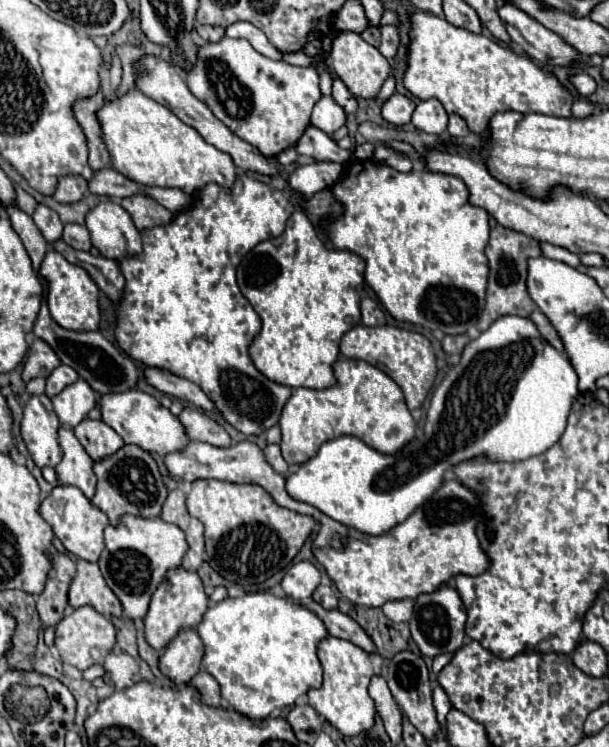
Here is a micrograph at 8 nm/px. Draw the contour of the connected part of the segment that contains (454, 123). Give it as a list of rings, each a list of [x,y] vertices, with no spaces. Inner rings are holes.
[[[451,114],[451,116],[449,116],[447,132],[449,132],[451,136],[455,136],[455,138],[465,138],[465,136],[469,134],[469,128],[467,128],[467,122],[465,122],[461,116]]]

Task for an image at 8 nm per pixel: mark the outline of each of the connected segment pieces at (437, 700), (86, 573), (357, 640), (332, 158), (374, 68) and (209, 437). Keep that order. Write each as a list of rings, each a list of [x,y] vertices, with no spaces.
[[[435,688],[435,692],[433,692],[433,704],[435,704],[435,710],[437,710],[437,718],[443,724],[443,718],[447,716],[447,710],[451,710],[451,702],[449,702],[449,698],[447,698],[447,694],[445,694],[443,688]]]
[[[77,560],[77,576],[71,582],[69,588],[69,604],[73,608],[81,606],[93,606],[97,612],[101,612],[105,618],[113,618],[117,614],[123,616],[123,606],[119,598],[113,594],[113,590],[105,584],[105,578],[99,572],[99,566],[87,560]]]
[[[317,602],[307,604],[307,608],[313,610],[313,612],[325,622],[325,626],[327,626],[327,630],[329,630],[331,636],[349,640],[349,642],[361,646],[361,648],[367,650],[367,652],[373,652],[373,650],[375,650],[373,640],[365,634],[365,630],[363,630],[353,618],[341,614],[339,610],[331,610],[331,612],[329,612],[329,610],[323,610]]]
[[[307,126],[299,138],[299,154],[311,156],[315,160],[329,160],[329,162],[345,162],[349,160],[351,152],[341,150],[337,142],[333,142],[323,130],[315,126]]]
[[[341,32],[331,48],[331,66],[355,98],[375,98],[391,72],[389,60],[355,32]]]
[[[187,406],[179,414],[179,420],[183,422],[189,440],[207,442],[207,444],[213,444],[213,446],[231,446],[229,434],[213,418],[209,418],[201,410]]]

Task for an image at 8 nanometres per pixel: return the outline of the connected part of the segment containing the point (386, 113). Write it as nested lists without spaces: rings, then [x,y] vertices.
[[[395,92],[389,100],[383,102],[381,106],[381,114],[387,122],[401,126],[401,124],[409,124],[411,122],[411,114],[415,110],[415,102],[399,92]]]

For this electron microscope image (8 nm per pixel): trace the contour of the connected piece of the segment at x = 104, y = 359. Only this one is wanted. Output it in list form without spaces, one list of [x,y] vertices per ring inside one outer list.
[[[41,280],[41,284],[43,284],[43,302],[41,302],[37,322],[33,326],[33,334],[37,338],[45,340],[53,348],[53,352],[59,356],[59,360],[65,366],[71,366],[79,374],[79,378],[83,378],[93,388],[93,392],[97,396],[135,390],[135,386],[139,382],[137,364],[125,352],[121,352],[117,346],[113,346],[109,340],[105,340],[105,336],[99,332],[75,332],[75,330],[61,328],[47,310],[47,282]]]

